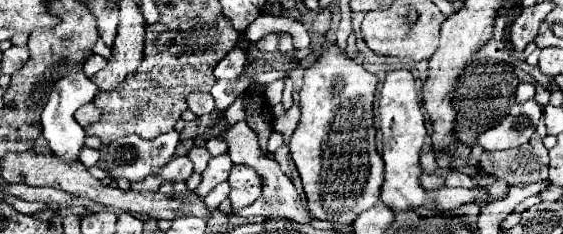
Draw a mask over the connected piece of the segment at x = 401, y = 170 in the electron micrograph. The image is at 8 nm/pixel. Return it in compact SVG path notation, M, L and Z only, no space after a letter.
M399 69L387 73L387 79L381 87L379 97L379 117L381 117L381 133L383 133L383 161L385 161L385 173L383 173L383 185L381 185L381 201L391 207L393 211L407 211L409 207L435 207L435 209L455 209L461 203L477 203L485 207L487 203L493 203L497 199L503 199L507 195L509 185L503 179L495 179L491 187L441 187L437 191L425 191L419 183L419 177L423 173L419 165L419 153L423 139L427 135L425 129L425 117L421 113L421 105L415 91L415 79L409 71Z

